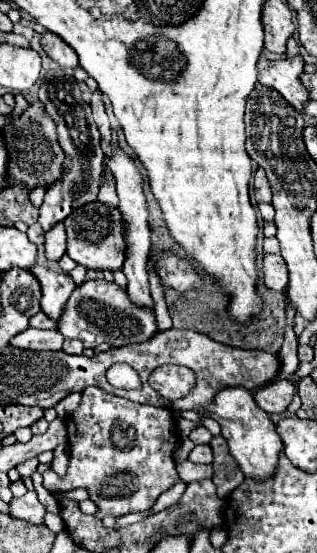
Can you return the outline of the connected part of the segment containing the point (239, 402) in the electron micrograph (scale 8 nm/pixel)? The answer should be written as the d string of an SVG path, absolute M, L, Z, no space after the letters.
M242 386L222 388L208 406L196 408L196 412L200 416L216 420L222 426L222 436L228 442L228 450L238 460L246 478L266 480L268 476L272 476L278 460L278 452L282 450L282 440L276 434L276 426L270 420L270 414L266 414L262 408L254 404L250 390Z

